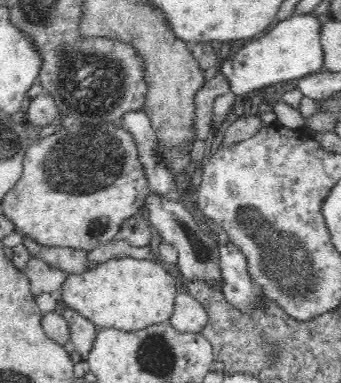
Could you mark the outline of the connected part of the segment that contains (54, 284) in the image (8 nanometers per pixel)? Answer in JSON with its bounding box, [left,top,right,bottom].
[25,257,68,295]

